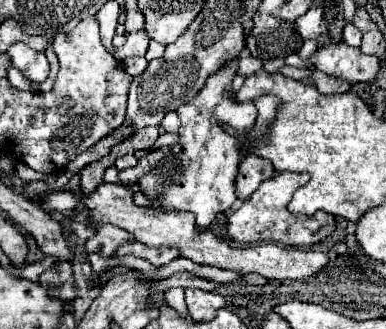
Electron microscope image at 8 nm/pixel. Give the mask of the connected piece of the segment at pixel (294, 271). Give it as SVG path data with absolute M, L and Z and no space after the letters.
M100 184L96 192L88 196L74 196L74 194L46 194L44 202L48 208L62 210L62 214L70 216L70 210L78 202L84 202L90 208L90 216L94 222L102 224L114 224L130 234L134 238L150 248L158 246L168 246L168 248L178 248L182 258L190 258L196 264L210 264L218 268L228 268L228 270L240 270L240 272L258 272L266 278L276 278L276 280L302 280L310 278L318 272L322 272L330 258L324 252L314 252L314 250L298 250L294 246L282 246L282 244L262 244L262 246L248 246L248 248L236 248L214 236L210 230L198 232L194 228L194 214L190 212L162 212L162 210L152 210L152 208L140 208L132 202L132 190L128 190L122 184Z

